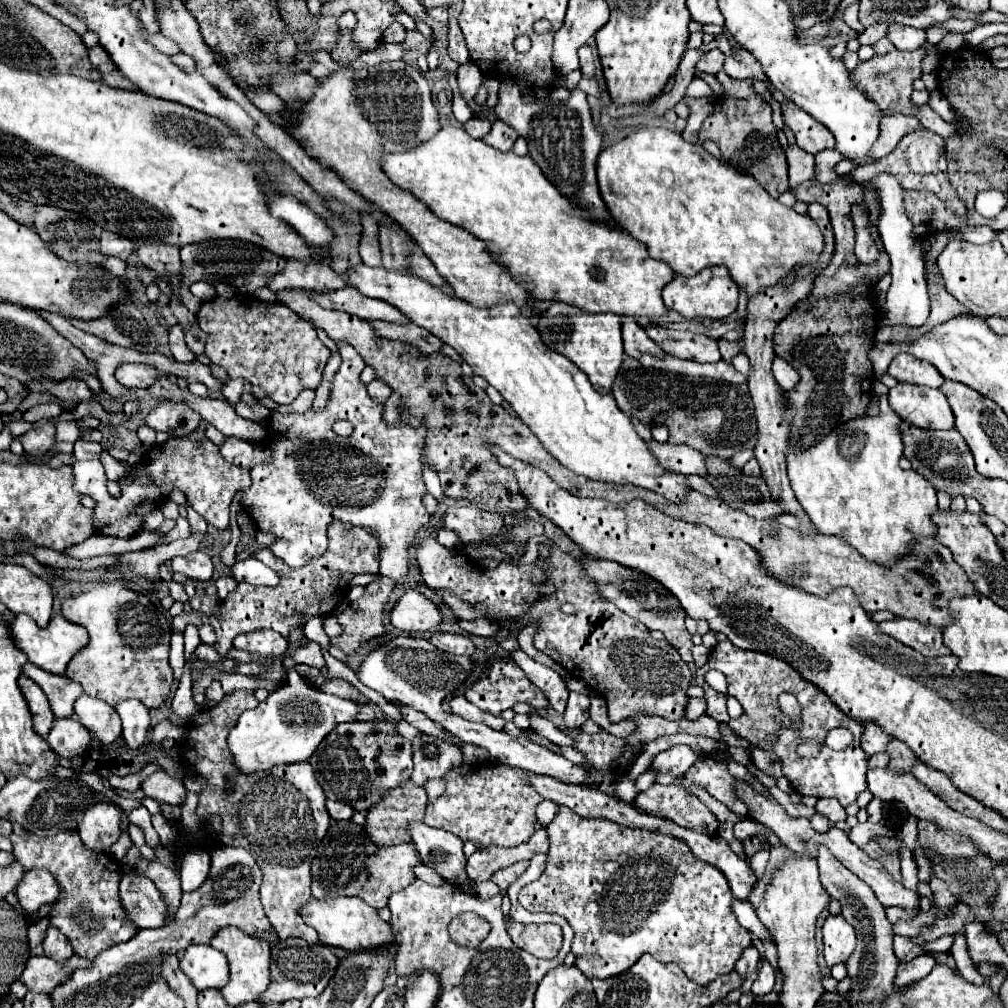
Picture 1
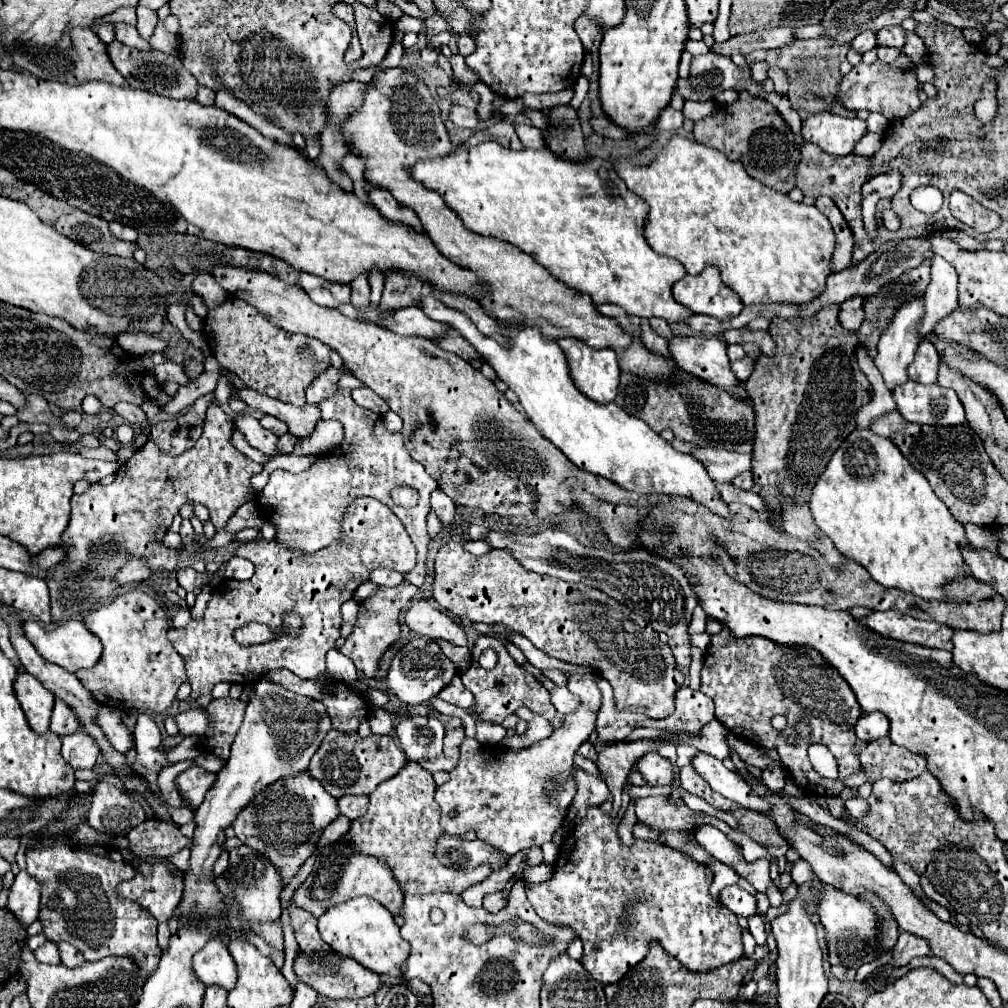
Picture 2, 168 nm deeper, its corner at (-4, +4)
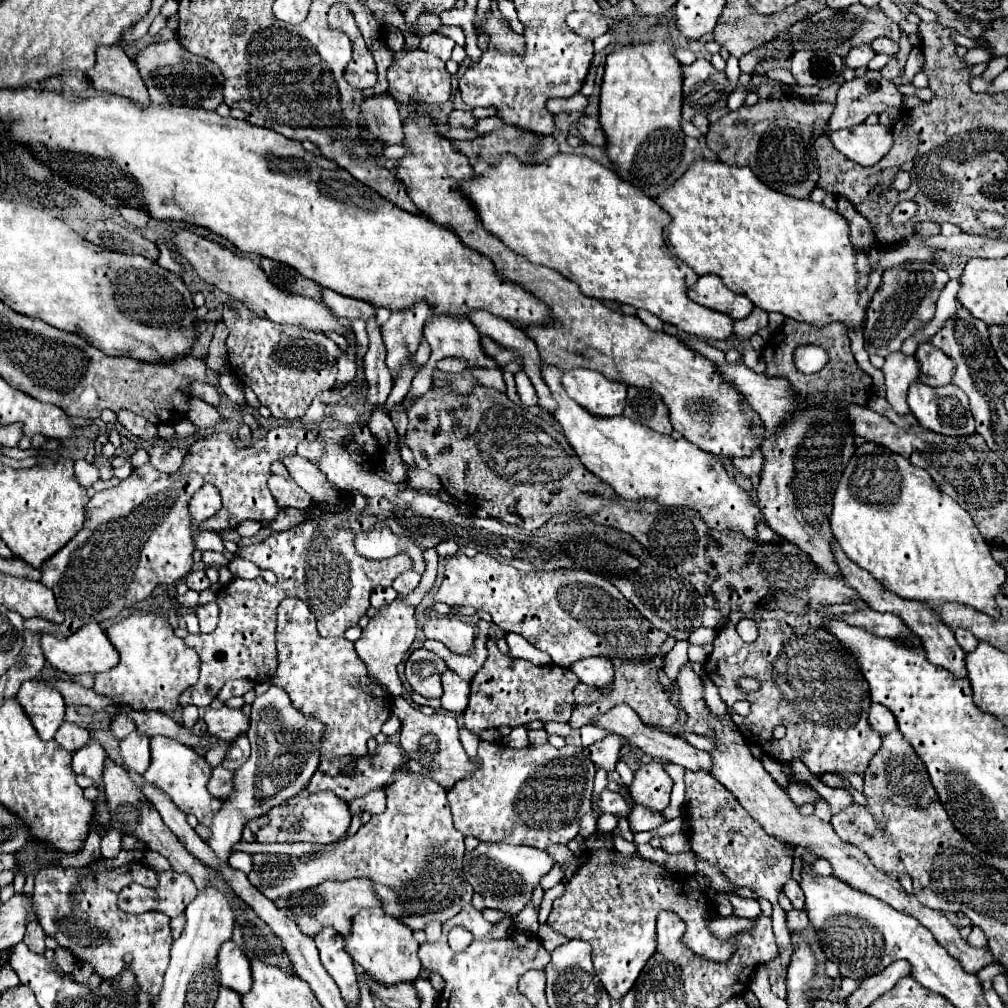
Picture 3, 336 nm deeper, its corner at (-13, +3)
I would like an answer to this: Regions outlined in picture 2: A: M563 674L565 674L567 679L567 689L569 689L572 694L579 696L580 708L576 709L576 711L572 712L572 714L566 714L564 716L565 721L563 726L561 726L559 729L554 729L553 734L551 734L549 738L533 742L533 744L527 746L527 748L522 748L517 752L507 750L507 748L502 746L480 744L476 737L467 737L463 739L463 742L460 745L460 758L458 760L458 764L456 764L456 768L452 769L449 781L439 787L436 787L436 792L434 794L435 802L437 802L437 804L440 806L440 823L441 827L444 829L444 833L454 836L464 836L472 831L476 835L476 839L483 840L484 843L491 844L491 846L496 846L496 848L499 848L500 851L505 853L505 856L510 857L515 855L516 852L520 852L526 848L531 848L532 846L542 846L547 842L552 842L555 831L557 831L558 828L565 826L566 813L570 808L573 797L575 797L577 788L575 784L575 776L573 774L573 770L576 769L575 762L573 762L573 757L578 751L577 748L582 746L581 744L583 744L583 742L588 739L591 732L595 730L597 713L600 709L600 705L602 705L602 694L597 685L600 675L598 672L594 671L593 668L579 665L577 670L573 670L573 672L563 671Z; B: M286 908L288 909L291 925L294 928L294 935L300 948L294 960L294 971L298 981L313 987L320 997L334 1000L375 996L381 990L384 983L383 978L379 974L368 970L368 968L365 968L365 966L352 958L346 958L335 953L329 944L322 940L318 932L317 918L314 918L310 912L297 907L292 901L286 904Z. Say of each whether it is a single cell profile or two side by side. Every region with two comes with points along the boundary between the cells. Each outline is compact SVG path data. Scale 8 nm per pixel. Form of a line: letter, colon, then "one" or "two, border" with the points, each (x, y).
A: one
B: two, border (300, 951), (316, 952), (331, 951)

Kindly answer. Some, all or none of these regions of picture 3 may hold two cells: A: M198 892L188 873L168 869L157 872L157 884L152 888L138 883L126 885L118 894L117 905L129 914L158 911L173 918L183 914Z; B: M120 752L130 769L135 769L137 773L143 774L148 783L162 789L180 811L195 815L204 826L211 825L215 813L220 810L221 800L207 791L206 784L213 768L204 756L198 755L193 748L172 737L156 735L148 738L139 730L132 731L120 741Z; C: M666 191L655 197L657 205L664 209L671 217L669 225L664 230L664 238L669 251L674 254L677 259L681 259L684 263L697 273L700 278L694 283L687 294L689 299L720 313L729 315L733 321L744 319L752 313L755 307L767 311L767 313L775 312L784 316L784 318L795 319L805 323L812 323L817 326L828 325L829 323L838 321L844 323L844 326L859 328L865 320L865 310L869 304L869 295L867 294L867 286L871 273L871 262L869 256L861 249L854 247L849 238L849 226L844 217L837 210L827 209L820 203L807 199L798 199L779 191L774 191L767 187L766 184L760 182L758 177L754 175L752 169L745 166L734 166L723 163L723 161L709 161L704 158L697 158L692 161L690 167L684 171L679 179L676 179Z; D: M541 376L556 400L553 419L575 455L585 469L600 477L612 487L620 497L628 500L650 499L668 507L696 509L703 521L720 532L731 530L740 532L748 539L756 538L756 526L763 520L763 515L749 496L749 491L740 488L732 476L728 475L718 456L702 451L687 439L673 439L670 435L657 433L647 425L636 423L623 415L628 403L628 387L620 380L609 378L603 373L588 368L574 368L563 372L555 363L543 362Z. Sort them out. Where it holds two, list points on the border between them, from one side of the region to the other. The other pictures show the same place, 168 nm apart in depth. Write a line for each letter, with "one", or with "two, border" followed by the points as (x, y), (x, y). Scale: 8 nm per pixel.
A: one
B: two, border (149, 738), (150, 759), (143, 774)
C: two, border (700, 276), (708, 273), (716, 274), (731, 290), (737, 294), (743, 294), (755, 306)
D: two, border (563, 372), (560, 380), (563, 389), (569, 396), (588, 410), (601, 415), (622, 414)

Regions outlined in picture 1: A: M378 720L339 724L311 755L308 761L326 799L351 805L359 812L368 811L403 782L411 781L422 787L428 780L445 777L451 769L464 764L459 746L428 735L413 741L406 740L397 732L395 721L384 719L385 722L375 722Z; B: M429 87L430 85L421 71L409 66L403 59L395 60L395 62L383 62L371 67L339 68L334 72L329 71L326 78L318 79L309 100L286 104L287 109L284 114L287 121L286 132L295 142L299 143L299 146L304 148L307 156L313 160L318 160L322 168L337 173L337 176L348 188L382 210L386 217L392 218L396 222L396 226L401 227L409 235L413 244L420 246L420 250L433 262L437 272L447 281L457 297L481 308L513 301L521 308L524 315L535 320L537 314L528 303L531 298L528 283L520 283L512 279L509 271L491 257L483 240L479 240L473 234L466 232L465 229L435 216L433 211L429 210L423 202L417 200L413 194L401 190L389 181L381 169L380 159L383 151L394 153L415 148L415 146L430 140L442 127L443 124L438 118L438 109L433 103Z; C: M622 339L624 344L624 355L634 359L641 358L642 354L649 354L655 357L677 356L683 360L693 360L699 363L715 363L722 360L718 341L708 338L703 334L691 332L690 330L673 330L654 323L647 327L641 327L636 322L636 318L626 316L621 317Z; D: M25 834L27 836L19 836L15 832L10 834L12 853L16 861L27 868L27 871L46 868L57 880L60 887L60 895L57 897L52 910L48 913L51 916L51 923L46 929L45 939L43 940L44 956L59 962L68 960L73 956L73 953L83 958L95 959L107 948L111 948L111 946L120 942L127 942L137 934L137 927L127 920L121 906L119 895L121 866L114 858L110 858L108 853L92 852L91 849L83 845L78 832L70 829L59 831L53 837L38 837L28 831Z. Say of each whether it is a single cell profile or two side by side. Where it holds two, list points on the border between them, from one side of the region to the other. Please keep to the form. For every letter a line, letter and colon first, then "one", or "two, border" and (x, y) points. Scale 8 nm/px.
A: two, border (412, 741), (411, 755), (413, 766), (409, 776), (410, 780)
B: one
C: two, border (644, 327), (644, 331), (666, 353)
D: two, border (50, 925), (54, 925), (62, 933), (70, 943), (73, 952)

